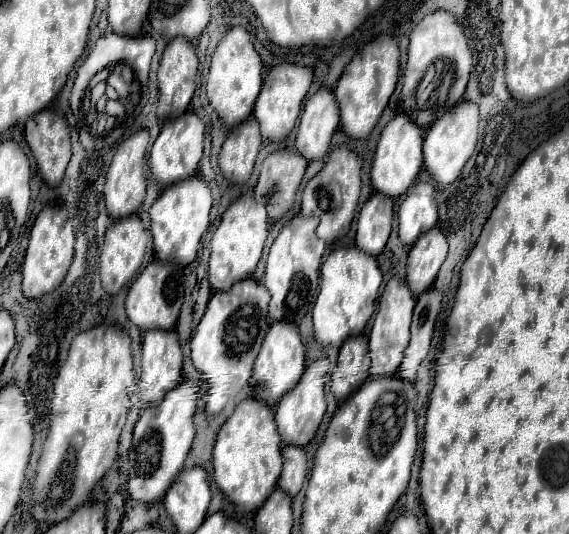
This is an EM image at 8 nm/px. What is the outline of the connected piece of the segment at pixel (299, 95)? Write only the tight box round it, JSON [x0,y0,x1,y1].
[253,64,313,140]

